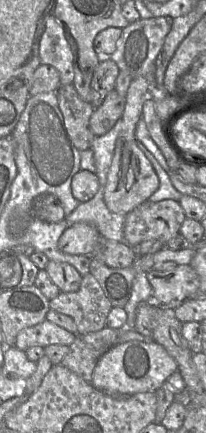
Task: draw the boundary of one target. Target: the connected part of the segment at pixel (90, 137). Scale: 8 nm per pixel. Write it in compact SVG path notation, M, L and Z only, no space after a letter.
M73 83L60 86L56 94L67 133L73 145L79 151L90 149L96 136L90 130L89 120L95 108L90 102L80 98Z

